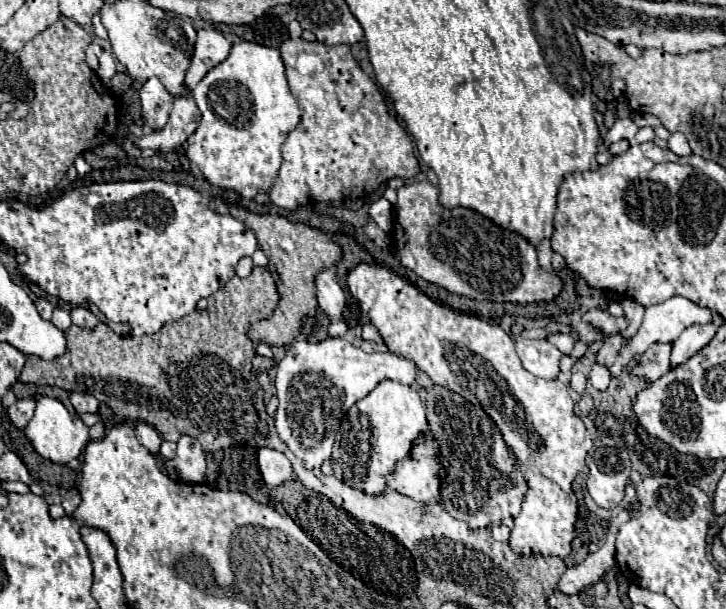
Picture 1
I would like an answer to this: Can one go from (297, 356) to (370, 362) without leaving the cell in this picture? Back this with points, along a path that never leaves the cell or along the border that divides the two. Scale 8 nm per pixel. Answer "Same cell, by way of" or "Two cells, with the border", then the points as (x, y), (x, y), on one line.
Same cell, by way of (312, 357), (336, 372)

